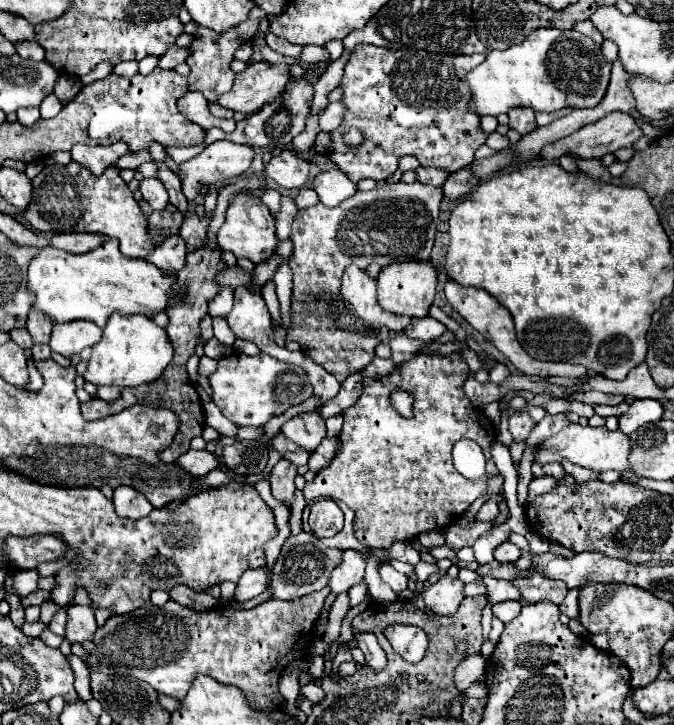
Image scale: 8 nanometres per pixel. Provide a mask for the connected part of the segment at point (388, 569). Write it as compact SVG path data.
M389 563L383 564L379 568L379 574L383 580L389 583L390 588L396 592L396 594L400 594L404 588L406 588L406 582L408 582L408 578L404 576L404 574L400 574L400 572L396 572L393 567Z

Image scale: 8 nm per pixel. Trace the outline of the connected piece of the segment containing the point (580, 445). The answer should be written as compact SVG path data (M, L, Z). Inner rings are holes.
M570 424L570 426L562 428L556 436L546 438L542 444L538 444L534 448L534 462L544 466L544 464L550 464L550 462L570 460L572 464L586 466L586 468L592 468L592 470L598 470L598 472L604 472L604 470L624 472L624 470L630 468L628 452L630 452L630 440L620 430L610 432L606 428L590 428L590 426L584 428L580 424Z

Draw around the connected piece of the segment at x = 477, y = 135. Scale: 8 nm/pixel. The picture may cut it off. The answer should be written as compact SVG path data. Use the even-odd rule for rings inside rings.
M358 44L354 48L354 52L350 52L350 58L344 66L344 76L342 76L342 82L338 84L338 88L342 88L342 104L346 108L344 112L344 118L342 118L342 124L340 128L336 128L334 132L330 132L330 138L332 138L332 146L328 150L328 158L342 170L348 174L350 180L362 180L362 178L374 178L374 180L386 180L390 174L396 172L398 168L398 160L406 154L412 154L418 158L418 162L422 166L436 166L436 168L444 168L448 172L456 172L456 170L462 170L466 166L470 166L474 162L474 152L484 144L486 140L486 134L480 130L480 116L476 112L470 112L468 110L468 98L470 98L470 90L468 90L468 84L466 84L466 74L478 66L482 60L486 58L486 54L470 54L470 56L444 56L444 54L434 54L434 52L426 52L426 50L388 50L388 48L378 48L378 46L372 46L372 44ZM350 126L356 126L362 130L364 134L364 142L360 146L346 146L342 142L342 134L350 128Z

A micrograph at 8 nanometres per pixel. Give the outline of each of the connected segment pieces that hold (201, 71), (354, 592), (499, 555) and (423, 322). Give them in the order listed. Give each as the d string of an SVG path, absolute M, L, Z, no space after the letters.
M244 20L244 24L238 24L236 28L228 28L228 32L212 32L208 28L198 26L194 40L188 46L190 56L186 60L186 64L190 66L190 74L188 74L190 90L202 92L208 100L218 100L220 94L228 92L234 82L234 72L230 70L230 62L234 60L234 52L246 40L254 38L256 30L258 30L258 20Z
M362 582L362 584L356 584L356 586L352 586L350 590L348 590L348 600L350 600L350 608L354 608L354 606L358 606L364 598L366 598L366 594L368 594L368 588L366 588L366 584Z
M504 542L504 544L500 544L496 550L494 550L494 558L498 560L498 562L502 562L502 564L506 564L506 562L516 562L518 558L520 558L520 548L518 546L514 546L512 542Z
M426 316L426 318L414 318L402 334L412 340L420 340L420 342L430 344L432 340L440 338L444 332L446 332L446 326L442 322Z

